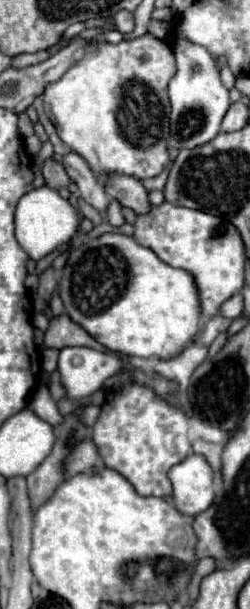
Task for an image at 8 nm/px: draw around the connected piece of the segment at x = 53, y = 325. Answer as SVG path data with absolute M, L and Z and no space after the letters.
M66 314L54 316L50 320L44 344L48 348L58 348L58 350L66 348L66 346L88 346L88 348L96 348L100 352L110 352L102 344L98 344L98 340L94 340L84 328L78 328L78 324L74 324L74 320L70 320L70 316L66 316Z

